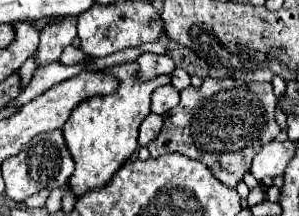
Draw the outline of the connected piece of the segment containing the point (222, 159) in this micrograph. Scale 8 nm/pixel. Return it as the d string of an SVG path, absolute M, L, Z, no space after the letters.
M203 79L201 87L185 87L179 91L181 101L177 107L165 111L163 129L155 141L147 145L151 157L165 153L183 153L189 159L197 159L213 171L227 187L237 187L245 171L251 167L259 149L279 135L275 121L277 97L271 83L241 83L235 79Z

